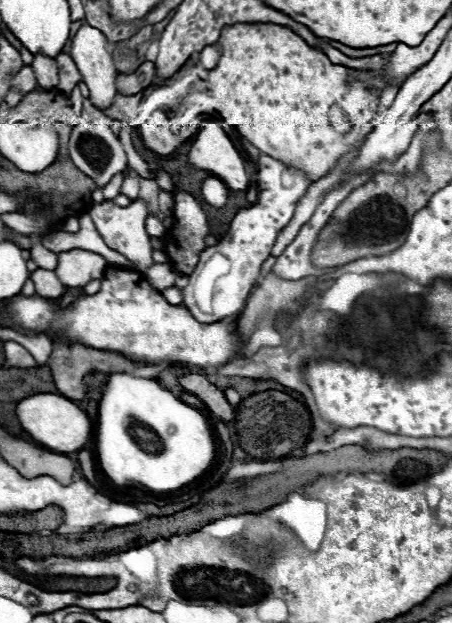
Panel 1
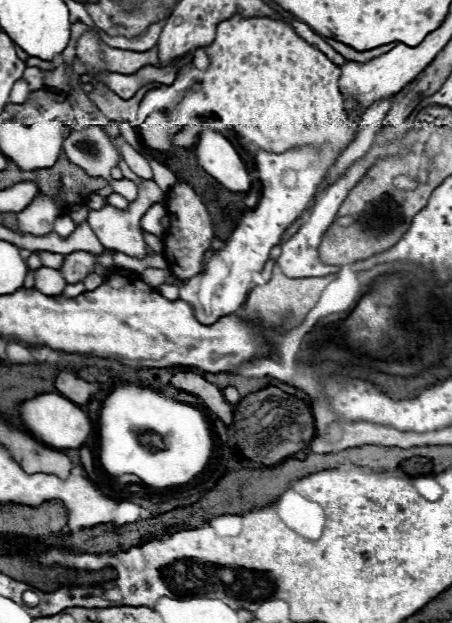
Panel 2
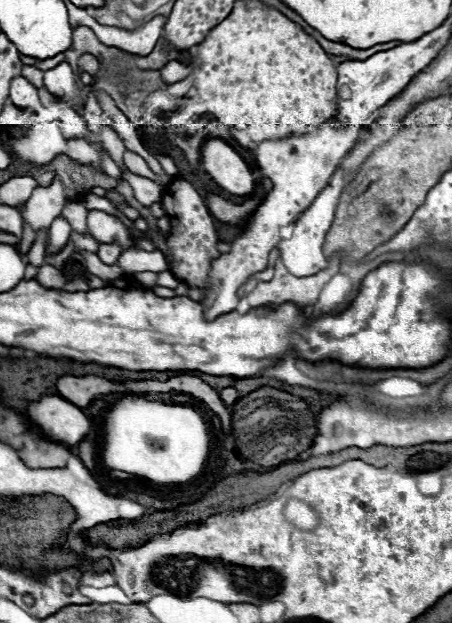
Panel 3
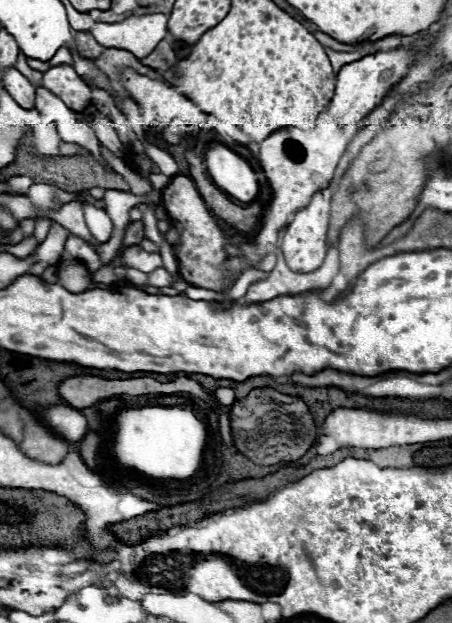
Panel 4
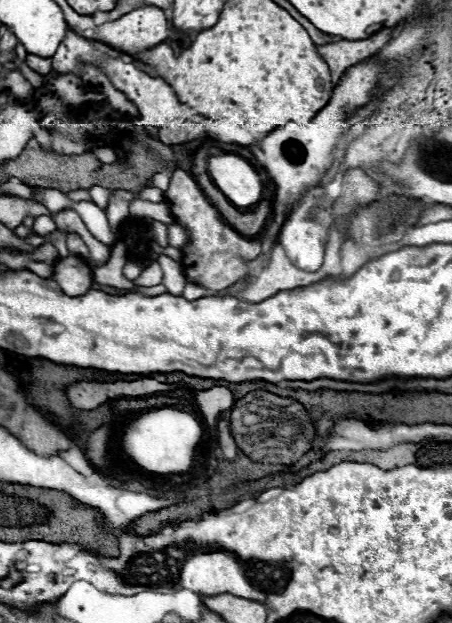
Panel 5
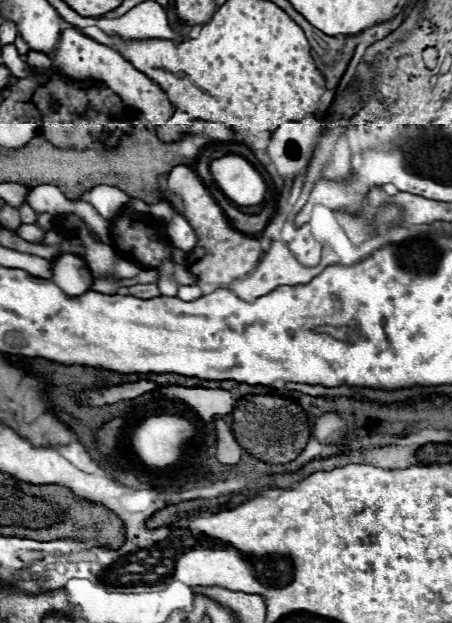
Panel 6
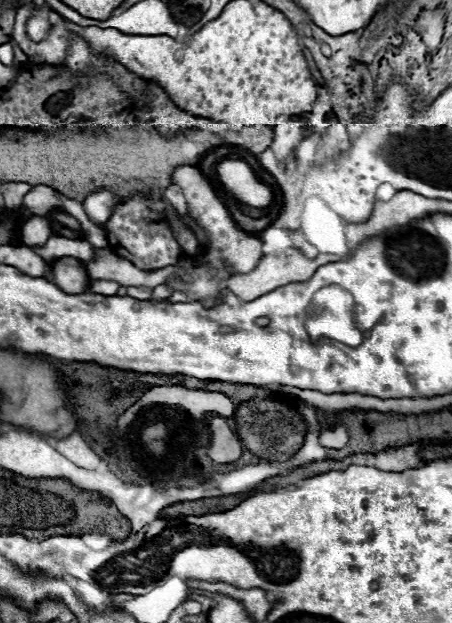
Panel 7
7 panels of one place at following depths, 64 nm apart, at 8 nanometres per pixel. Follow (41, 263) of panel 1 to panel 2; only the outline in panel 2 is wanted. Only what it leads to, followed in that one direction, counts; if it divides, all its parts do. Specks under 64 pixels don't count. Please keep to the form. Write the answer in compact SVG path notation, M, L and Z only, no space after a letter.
M42 252L40 258L42 258L42 266L54 268L54 270L60 270L62 268L62 262L64 262L64 256L62 254L52 254L52 252Z

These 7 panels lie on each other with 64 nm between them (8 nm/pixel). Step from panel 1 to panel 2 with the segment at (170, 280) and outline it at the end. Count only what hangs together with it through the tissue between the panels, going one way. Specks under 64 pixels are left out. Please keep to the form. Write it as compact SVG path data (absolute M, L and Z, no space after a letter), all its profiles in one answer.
M150 268L150 270L146 270L146 272L140 274L140 278L142 278L146 284L154 286L154 288L158 288L160 284L164 284L166 276L170 276L170 270L154 270L154 268Z

